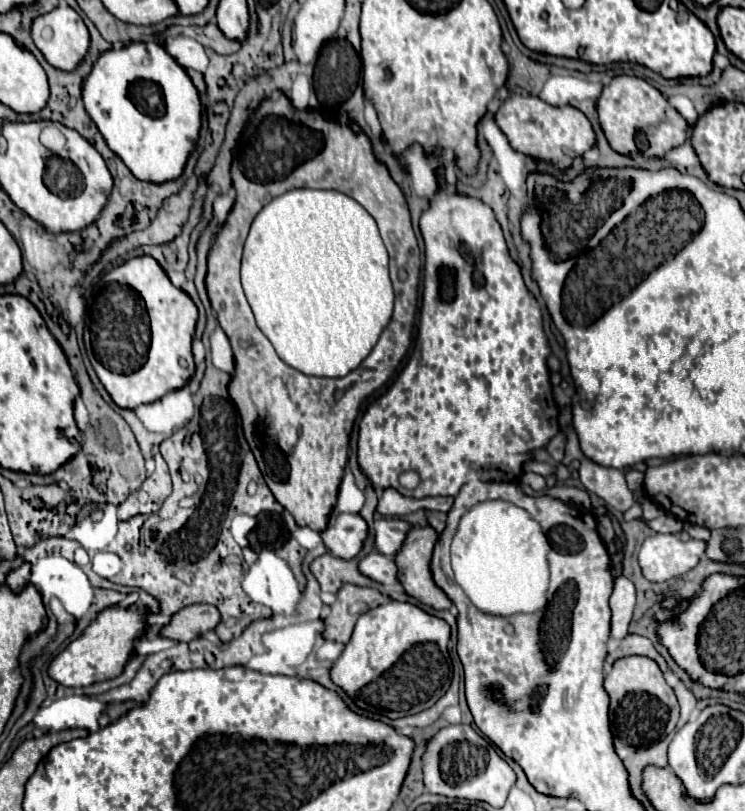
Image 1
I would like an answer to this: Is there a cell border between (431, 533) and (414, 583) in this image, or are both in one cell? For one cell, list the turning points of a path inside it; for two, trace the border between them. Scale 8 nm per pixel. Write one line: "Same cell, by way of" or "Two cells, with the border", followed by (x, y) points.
Same cell, by way of (410, 557)

